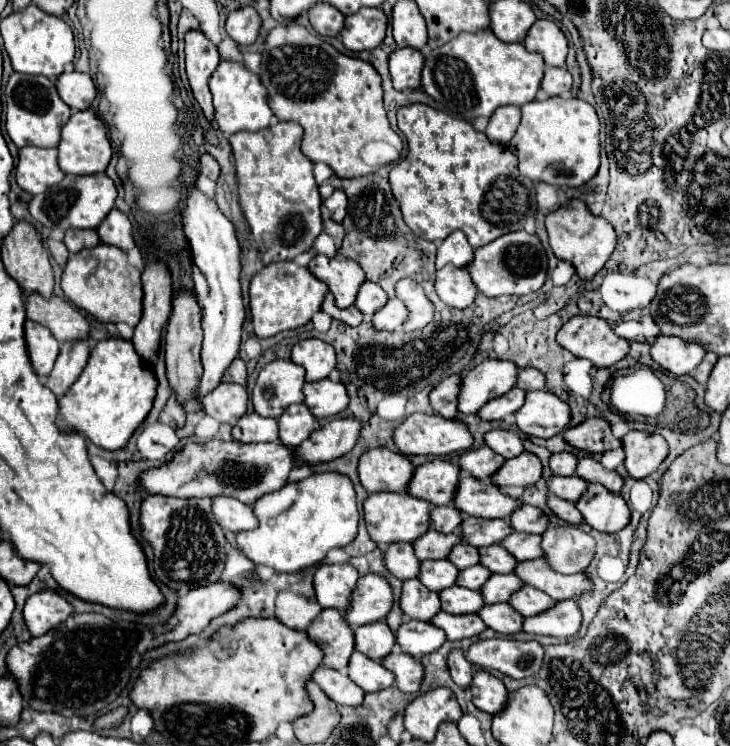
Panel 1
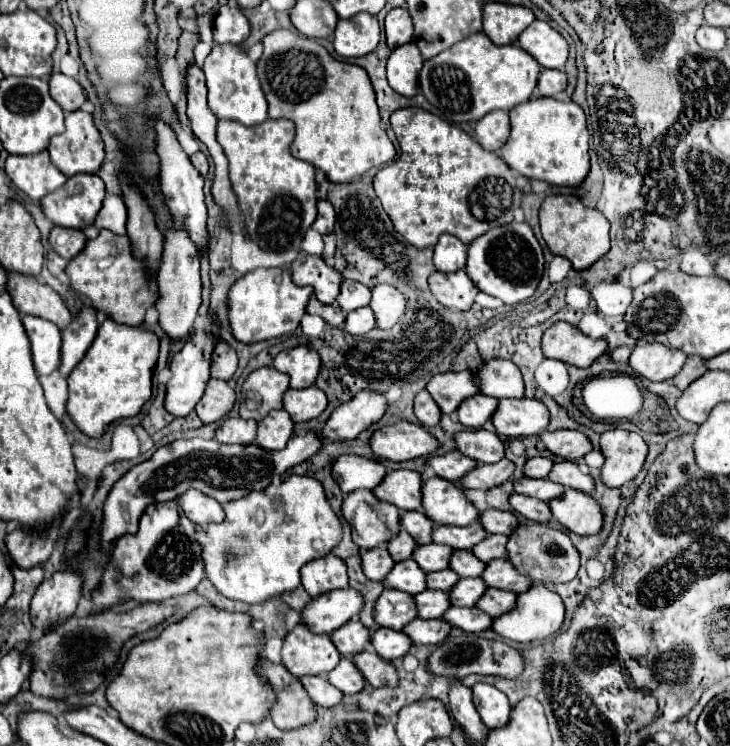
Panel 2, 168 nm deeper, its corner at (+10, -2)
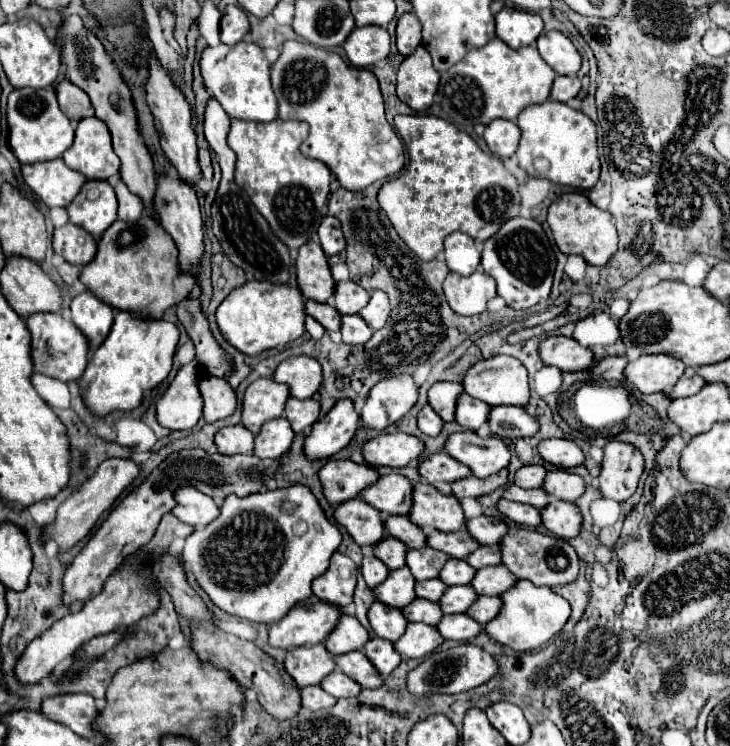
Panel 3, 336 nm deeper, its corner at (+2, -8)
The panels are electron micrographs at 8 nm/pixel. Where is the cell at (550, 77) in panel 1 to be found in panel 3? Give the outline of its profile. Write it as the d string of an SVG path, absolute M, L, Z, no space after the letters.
M556 76L550 98L556 102L568 102L580 92L580 80L576 76Z

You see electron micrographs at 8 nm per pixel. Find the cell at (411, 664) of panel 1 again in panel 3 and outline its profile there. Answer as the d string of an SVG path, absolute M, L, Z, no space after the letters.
M356 650L346 656L334 656L336 668L356 680L362 688L380 688L384 684L384 678L376 672L376 668L370 664L364 652Z

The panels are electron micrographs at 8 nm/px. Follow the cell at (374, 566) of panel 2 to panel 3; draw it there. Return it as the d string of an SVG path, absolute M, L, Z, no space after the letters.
M364 556L362 576L364 576L364 580L366 580L366 584L370 588L380 586L388 578L388 574L390 574L390 570L388 570L388 566L380 558L376 558L376 556Z

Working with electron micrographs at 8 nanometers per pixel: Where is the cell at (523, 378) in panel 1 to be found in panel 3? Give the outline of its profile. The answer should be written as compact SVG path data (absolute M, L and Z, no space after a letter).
M494 356L482 362L476 362L462 380L466 394L472 398L478 398L490 406L500 406L506 402L512 402L514 406L526 406L528 404L528 372L526 368L512 356Z

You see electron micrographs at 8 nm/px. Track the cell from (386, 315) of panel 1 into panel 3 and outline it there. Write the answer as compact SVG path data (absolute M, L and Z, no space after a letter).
M352 314L352 316L342 316L342 340L350 346L356 344L366 344L374 330L368 328L368 322L360 316L360 314Z

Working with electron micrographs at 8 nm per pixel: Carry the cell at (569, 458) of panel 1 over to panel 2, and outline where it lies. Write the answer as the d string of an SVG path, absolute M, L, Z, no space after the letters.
M528 458L524 464L524 476L528 478L546 478L552 470L550 458Z

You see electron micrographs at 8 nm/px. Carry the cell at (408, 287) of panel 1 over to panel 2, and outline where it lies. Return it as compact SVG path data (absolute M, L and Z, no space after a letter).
M378 284L370 292L372 300L368 306L376 314L376 326L392 328L394 322L398 322L404 314L404 296L388 284Z

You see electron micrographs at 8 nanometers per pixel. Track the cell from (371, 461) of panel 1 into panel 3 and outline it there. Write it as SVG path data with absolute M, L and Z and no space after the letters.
M328 460L318 476L324 486L324 496L332 506L360 496L364 488L376 484L380 478L376 468L352 460Z

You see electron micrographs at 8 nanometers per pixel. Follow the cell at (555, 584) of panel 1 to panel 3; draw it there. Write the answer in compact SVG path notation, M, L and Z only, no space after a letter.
M504 564L492 566L492 568L482 568L476 572L472 586L476 588L478 594L486 594L486 596L500 596L506 590L514 588L518 582L516 576L512 576L512 572L508 572L508 568L504 568Z

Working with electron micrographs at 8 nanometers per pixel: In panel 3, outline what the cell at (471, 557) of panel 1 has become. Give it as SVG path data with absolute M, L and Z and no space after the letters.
M426 546L422 550L410 550L406 556L406 566L412 570L416 580L422 582L422 580L438 578L440 570L444 568L444 564L448 560L450 558L444 552L438 552L438 550L432 550L430 546Z

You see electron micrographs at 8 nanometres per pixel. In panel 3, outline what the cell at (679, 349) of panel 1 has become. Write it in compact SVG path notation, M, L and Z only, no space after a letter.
M642 354L638 360L628 362L624 374L634 388L652 394L670 392L684 370L686 364L680 358L668 354Z

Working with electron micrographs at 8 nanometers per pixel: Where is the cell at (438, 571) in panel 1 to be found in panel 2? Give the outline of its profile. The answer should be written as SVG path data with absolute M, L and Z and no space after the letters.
M408 558L394 564L394 568L388 572L388 578L384 578L384 586L414 596L420 590L426 590L426 572L422 572L420 566L416 566L416 562Z

